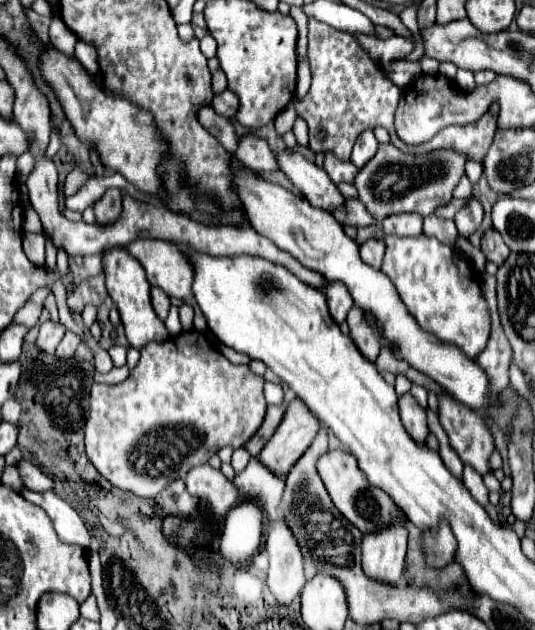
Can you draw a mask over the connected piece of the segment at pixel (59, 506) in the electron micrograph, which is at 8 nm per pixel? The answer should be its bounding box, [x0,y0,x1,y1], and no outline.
[21,488,91,548]

